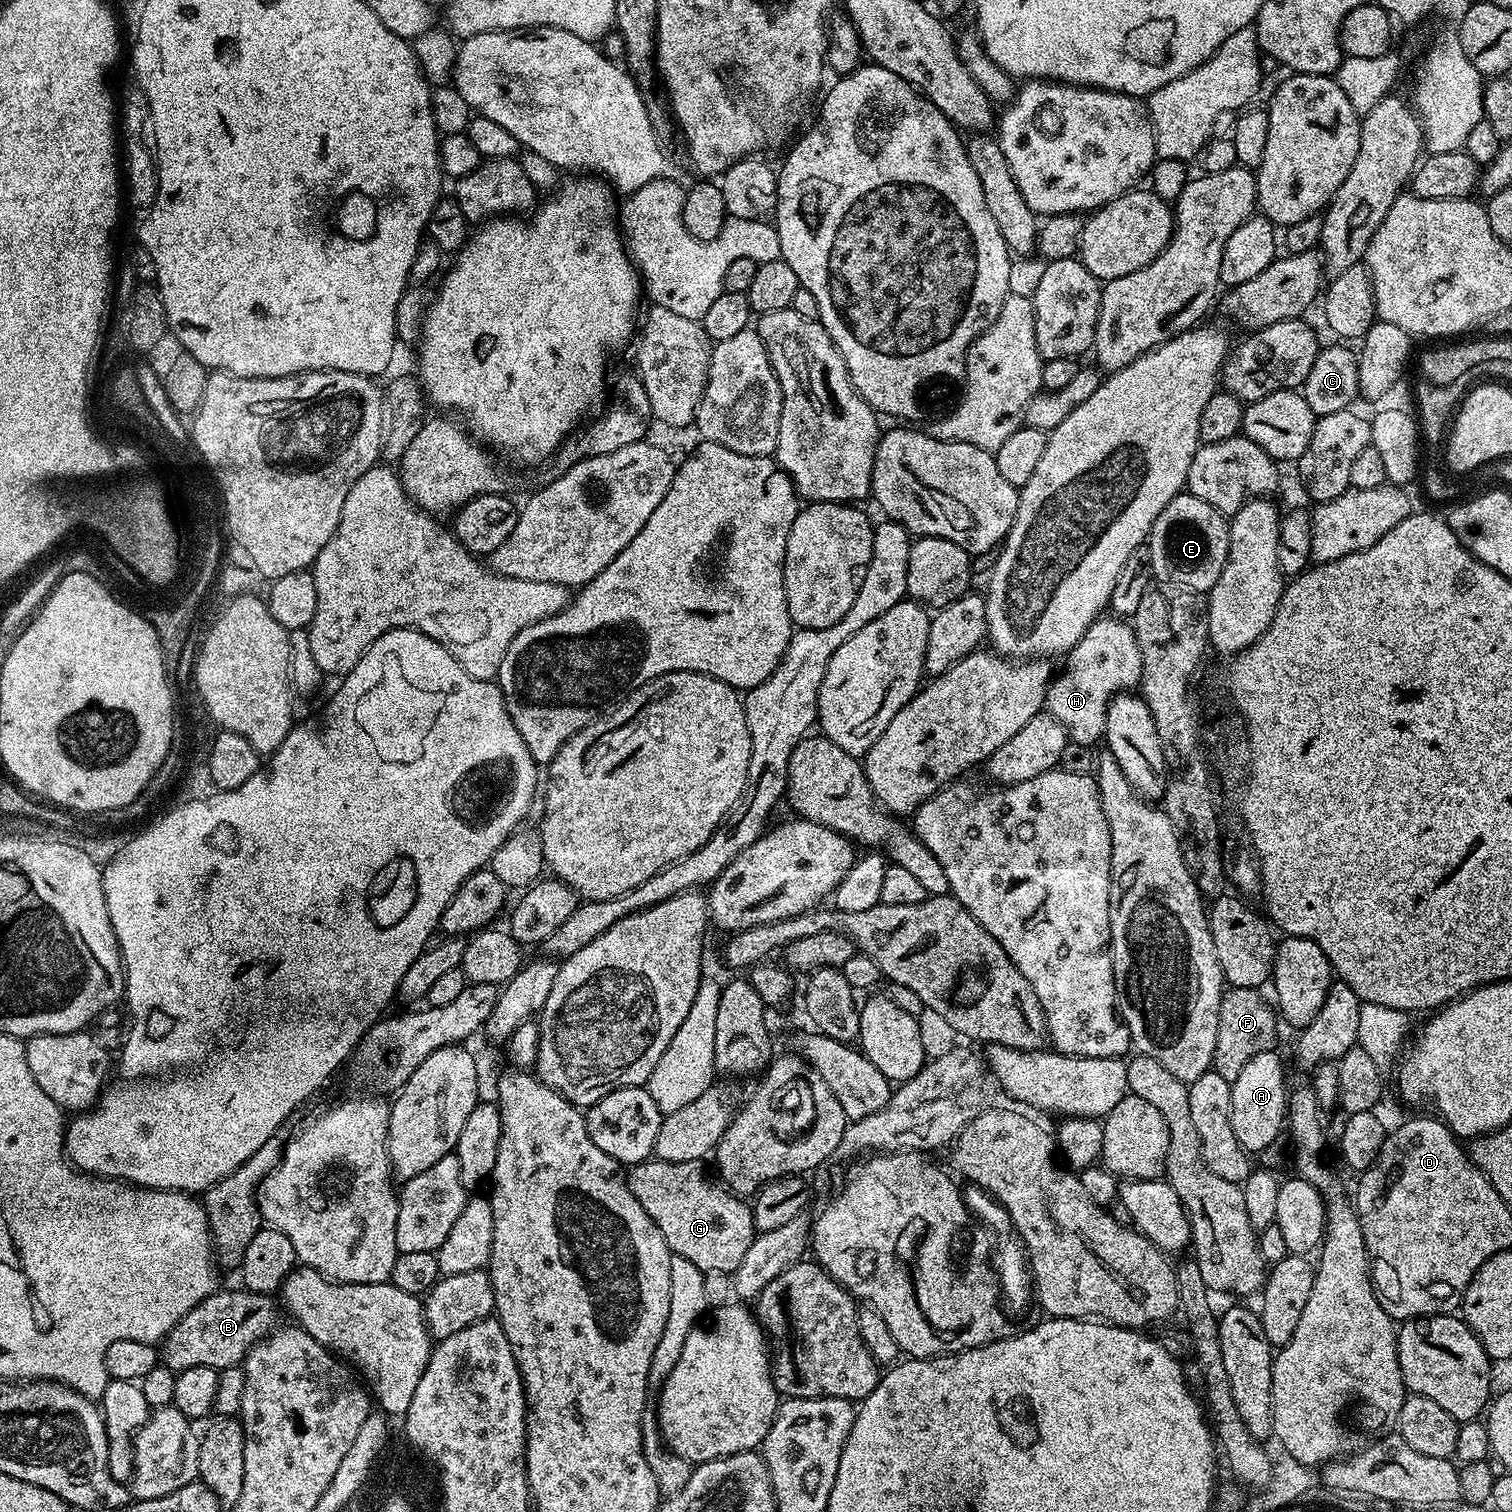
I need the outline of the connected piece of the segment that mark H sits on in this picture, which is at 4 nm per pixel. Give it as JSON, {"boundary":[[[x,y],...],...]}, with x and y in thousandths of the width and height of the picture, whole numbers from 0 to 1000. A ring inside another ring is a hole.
{"boundary":[[[735,406],[728,407],[705,432],[704,438],[704,442],[696,446],[693,454],[690,462],[692,470],[702,478],[708,491],[727,493],[726,491],[730,489],[733,465],[741,458],[749,458],[754,454],[757,438],[751,416],[745,409]]]}

